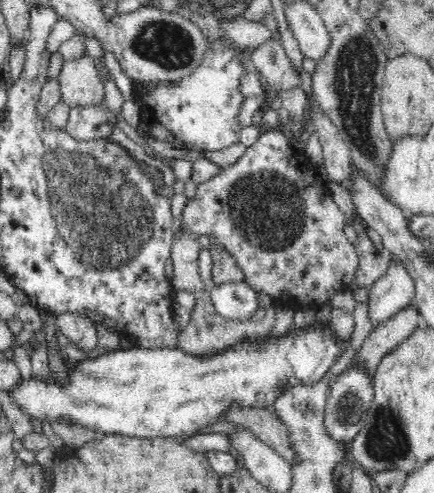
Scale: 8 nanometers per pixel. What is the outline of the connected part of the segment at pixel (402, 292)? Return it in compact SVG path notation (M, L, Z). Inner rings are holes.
M392 260L388 273L368 289L368 319L374 327L388 321L415 298L415 284L402 263Z

